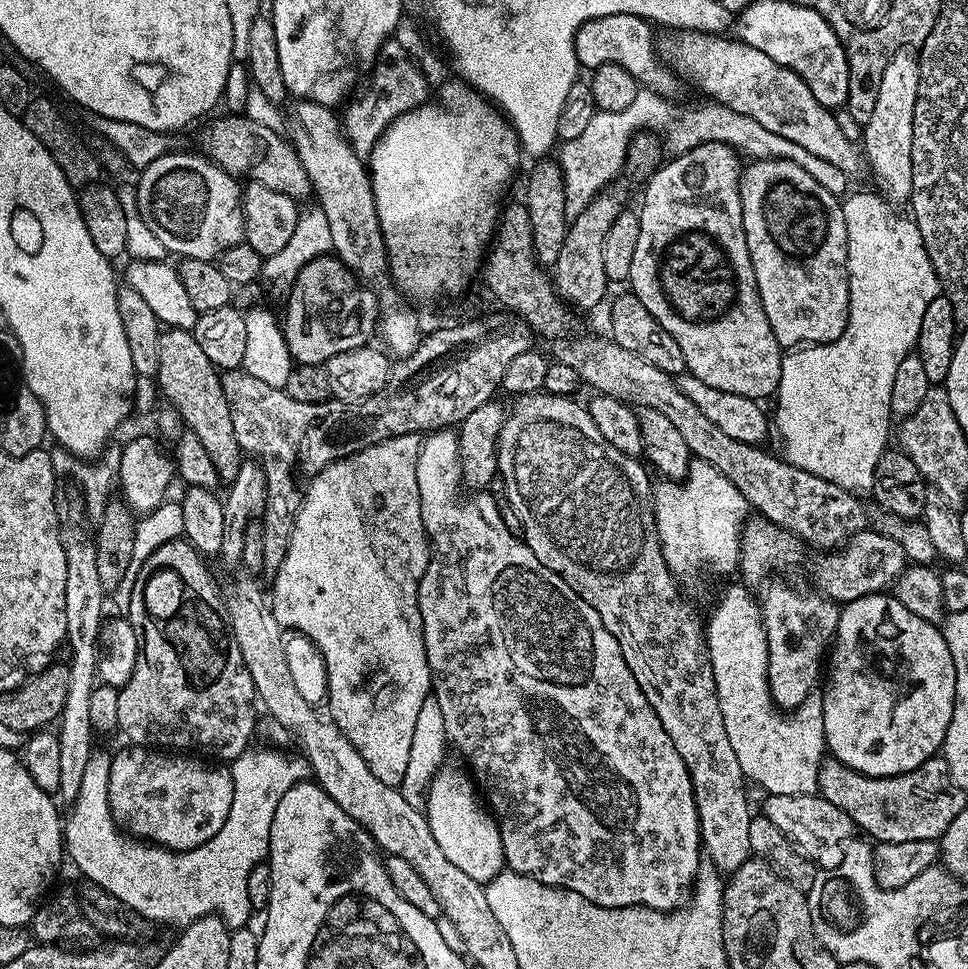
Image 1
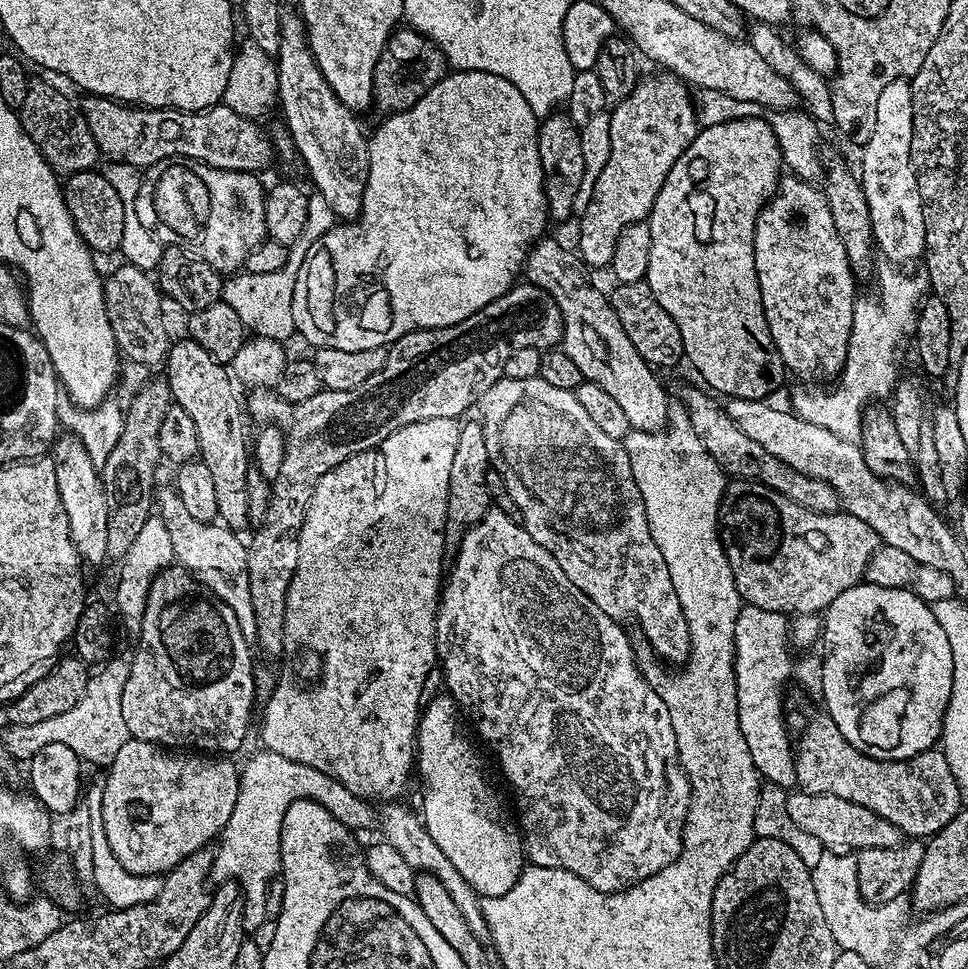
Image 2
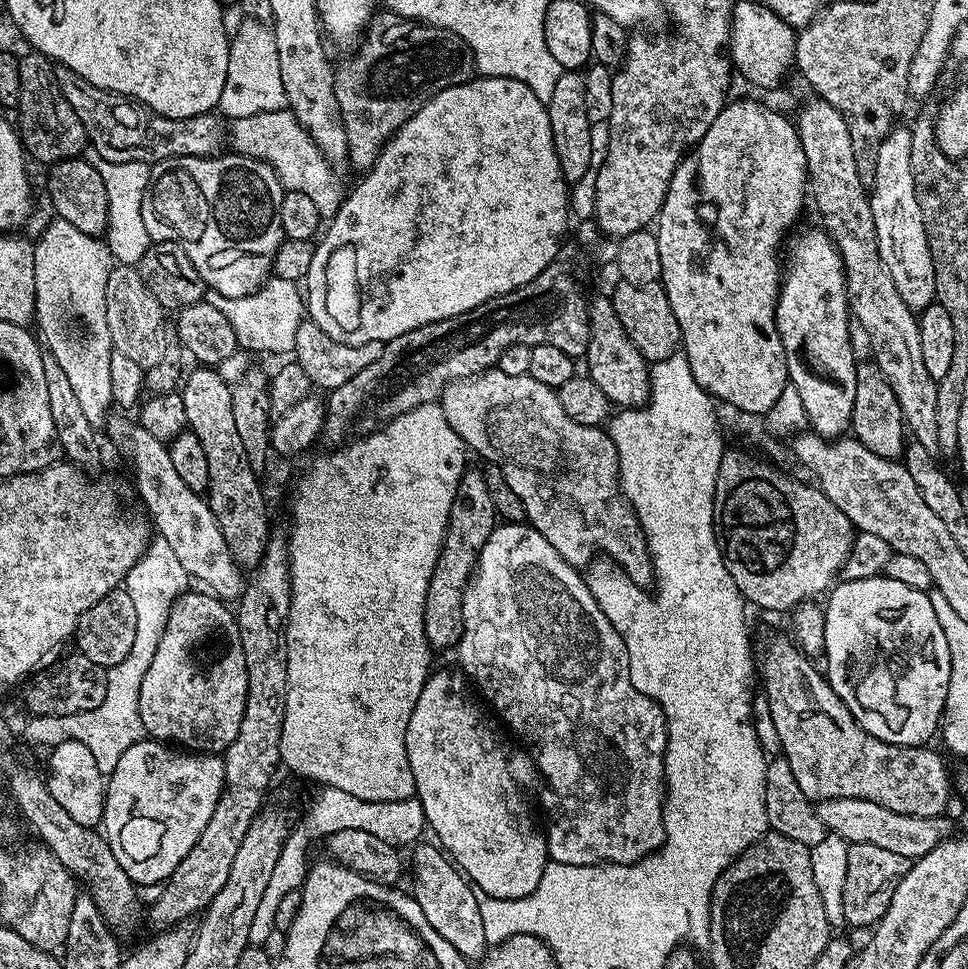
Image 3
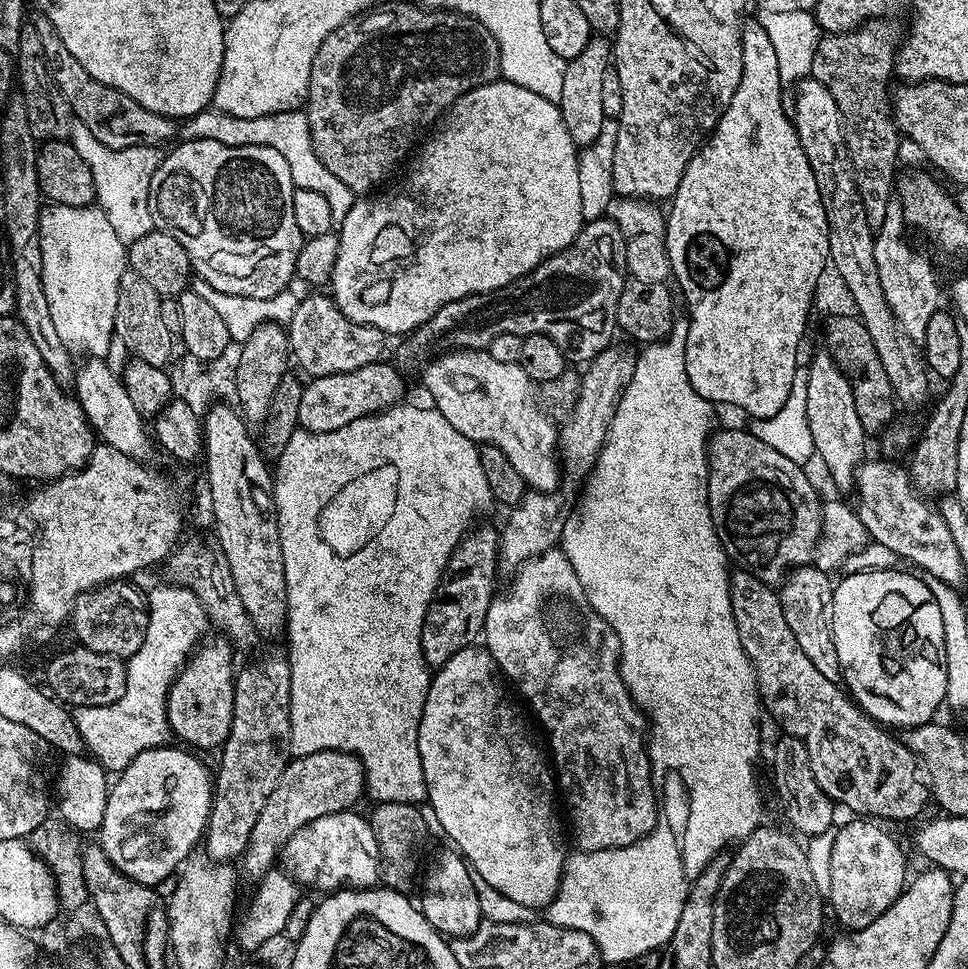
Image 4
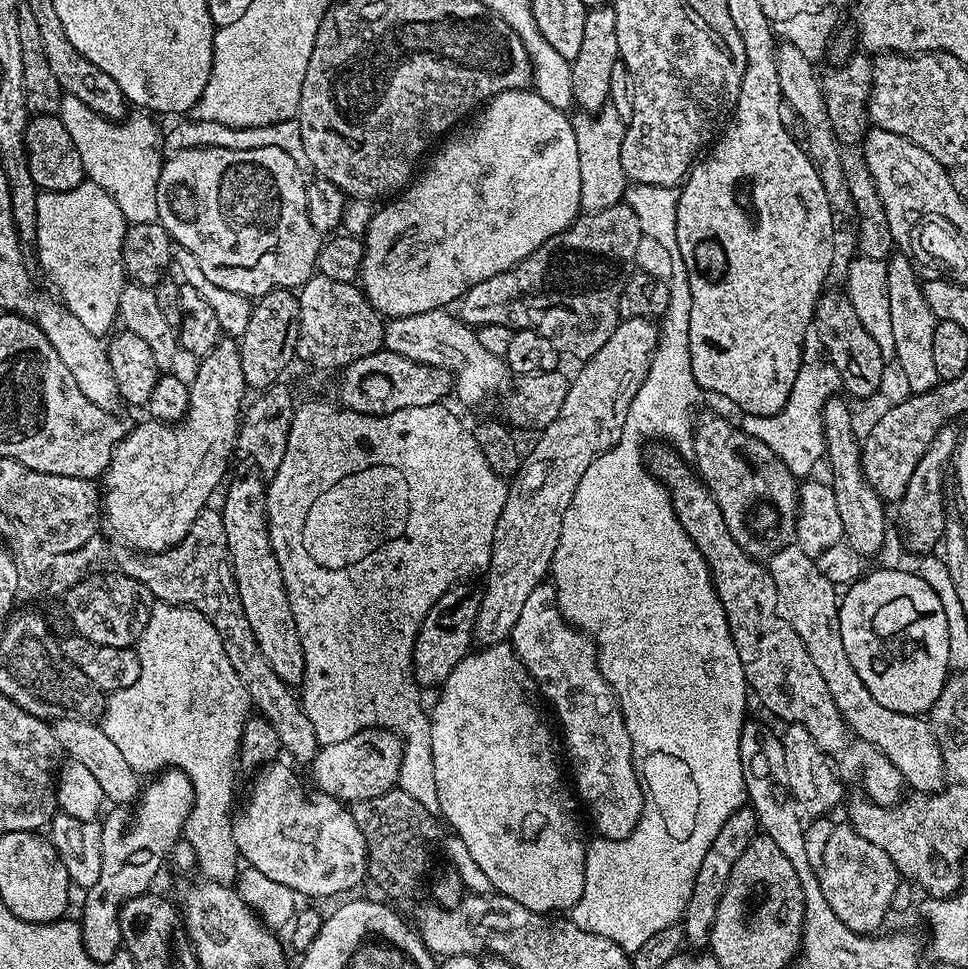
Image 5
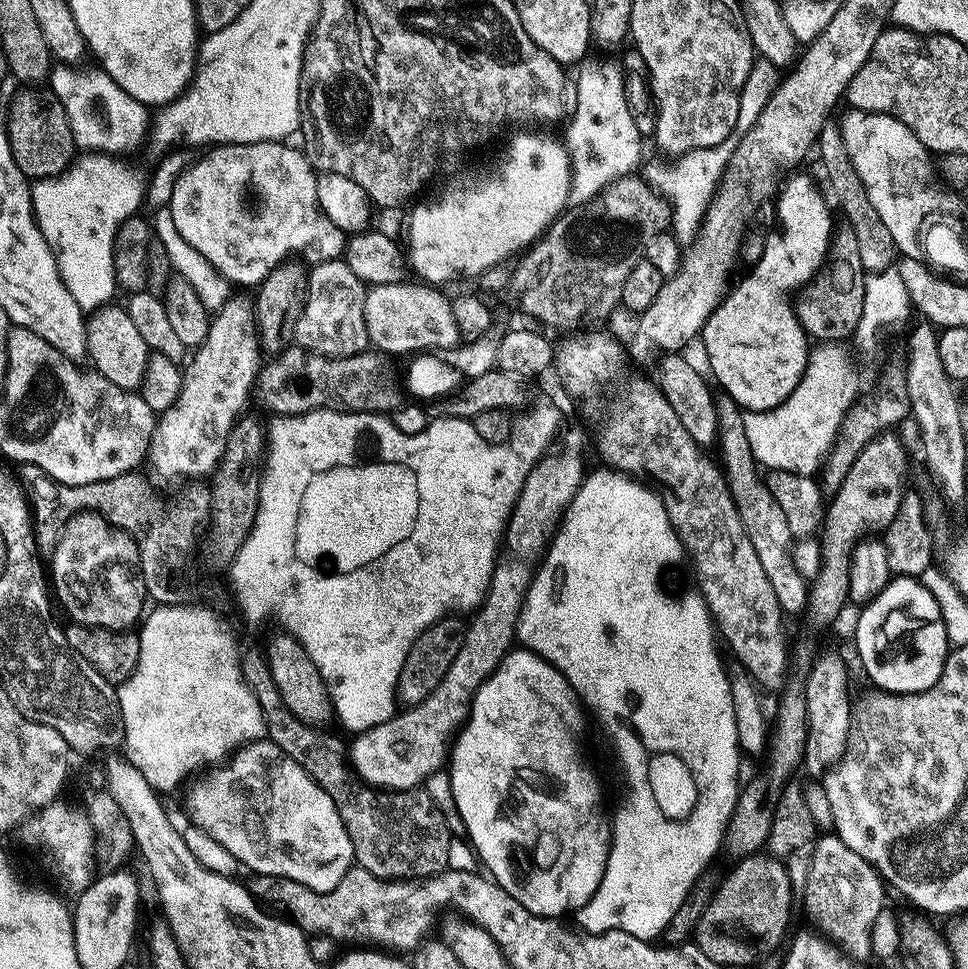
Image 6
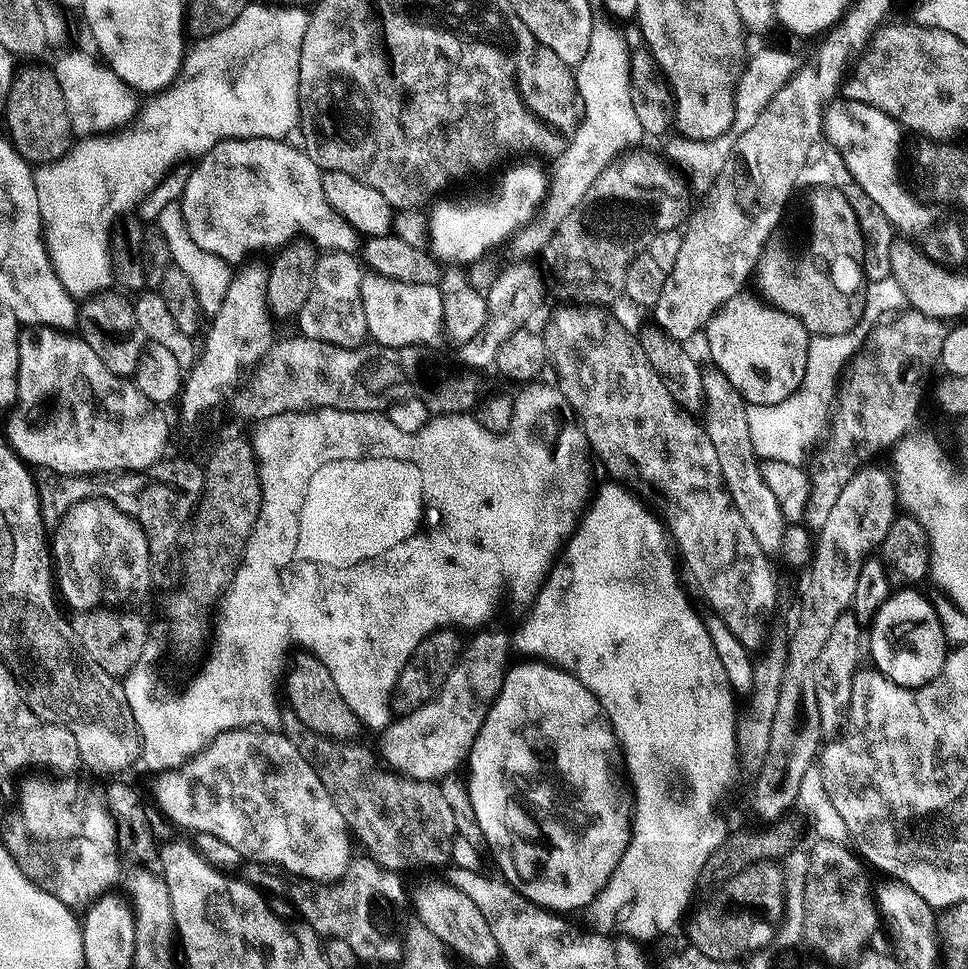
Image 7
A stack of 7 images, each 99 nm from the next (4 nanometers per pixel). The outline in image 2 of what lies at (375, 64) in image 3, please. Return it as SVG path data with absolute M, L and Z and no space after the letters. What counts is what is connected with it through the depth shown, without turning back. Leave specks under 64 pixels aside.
M411 26L397 27L378 58L378 66L374 66L372 98L375 111L391 114L414 106L414 102L418 102L418 98L422 98L422 94L426 94L426 90L433 88L449 71L448 59L435 42Z

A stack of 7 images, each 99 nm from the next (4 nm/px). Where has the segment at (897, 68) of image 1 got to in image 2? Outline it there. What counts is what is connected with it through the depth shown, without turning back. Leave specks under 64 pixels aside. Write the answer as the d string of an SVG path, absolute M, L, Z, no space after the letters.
M907 79L895 80L878 98L878 123L874 134L862 146L864 157L858 167L858 179L864 188L866 206L870 206L872 239L889 265L908 266L923 257L926 246L924 203L918 190L912 165L912 86Z

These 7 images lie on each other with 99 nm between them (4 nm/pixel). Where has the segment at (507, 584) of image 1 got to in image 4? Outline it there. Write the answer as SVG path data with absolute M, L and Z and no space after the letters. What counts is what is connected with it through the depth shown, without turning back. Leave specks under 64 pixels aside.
M553 550L551 552L542 552L532 560L527 560L525 564L521 564L519 568L515 569L513 576L516 577L513 578L512 585L510 585L504 593L501 591L499 595L493 599L492 605L488 607L488 613L484 619L484 631L482 633L483 647L487 648L488 655L491 656L492 661L496 663L497 669L499 669L499 671L503 673L505 677L508 675L509 678L512 679L513 686L516 687L522 695L524 695L525 702L528 703L530 707L532 707L532 712L534 715L536 715L537 722L540 723L542 727L544 727L544 732L546 735L548 735L549 745L547 744L547 747L550 749L550 760L554 765L555 775L558 777L558 788L562 793L563 803L564 800L566 803L568 803L568 816L566 812L566 820L567 823L568 820L570 823L572 823L572 832L570 828L570 836L571 839L572 836L574 839L576 839L575 847L581 852L593 852L594 850L610 850L611 848L625 848L626 846L630 846L634 842L641 840L643 836L650 835L653 828L656 827L658 823L658 793L655 784L652 782L652 767L648 761L648 733L650 731L650 725L644 713L641 712L639 708L637 708L636 703L632 700L631 694L628 693L628 687L625 686L625 684L622 682L622 678L620 677L620 643L618 642L618 634L614 634L612 627L610 627L610 625L608 625L608 623L606 623L606 621L590 606L590 602L582 590L582 582L578 582L578 574L574 574L574 570L570 566L568 559L564 557L563 551Z

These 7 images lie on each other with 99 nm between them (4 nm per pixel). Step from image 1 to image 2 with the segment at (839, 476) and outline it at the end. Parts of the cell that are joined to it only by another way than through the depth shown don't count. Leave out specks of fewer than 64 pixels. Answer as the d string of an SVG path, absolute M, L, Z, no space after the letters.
M896 266L882 268L878 272L880 289L876 296L861 295L856 301L846 362L838 379L831 385L833 388L829 392L819 392L816 386L791 389L791 411L806 422L814 422L814 426L822 426L830 430L830 434L853 442L859 441L864 411L877 402L887 401L892 395L897 382L896 359L900 356L904 339L915 333L916 313L925 295L923 292L926 292L925 285L907 276L904 273L907 271Z

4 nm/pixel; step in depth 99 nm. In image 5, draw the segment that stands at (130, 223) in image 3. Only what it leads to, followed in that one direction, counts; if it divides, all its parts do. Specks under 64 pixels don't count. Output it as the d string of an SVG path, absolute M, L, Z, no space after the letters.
M68 93L61 97L58 113L60 121L69 131L70 138L78 149L78 154L81 155L85 177L91 183L102 186L114 198L127 223L152 224L158 222L157 186L164 161L164 132L162 128L158 128L151 115L142 112L133 114L136 115L129 115L121 121L113 121L86 106L80 98Z

